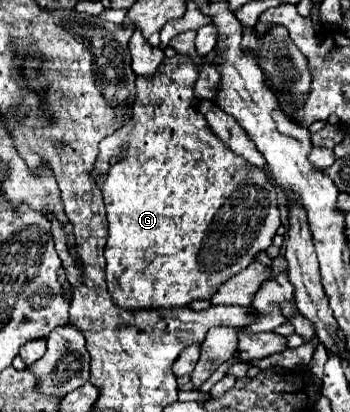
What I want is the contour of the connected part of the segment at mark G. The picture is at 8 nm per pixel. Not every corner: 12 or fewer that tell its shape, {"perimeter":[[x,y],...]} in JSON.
{"perimeter":[[197,67],[137,77],[89,173],[123,309],[211,299],[281,225],[199,115]]}

